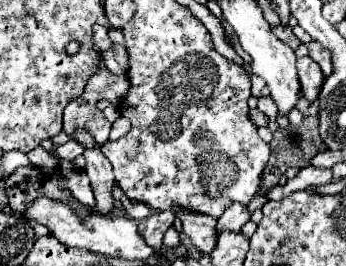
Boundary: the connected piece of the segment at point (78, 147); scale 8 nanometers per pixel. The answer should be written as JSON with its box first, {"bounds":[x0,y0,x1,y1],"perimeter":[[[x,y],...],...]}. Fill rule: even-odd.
{"bounds":[56,140,86,160],"perimeter":[[[68,140],[64,146],[56,146],[56,152],[58,152],[58,156],[62,160],[74,160],[76,156],[84,154],[84,150],[86,148],[80,142],[76,142],[76,140]]]}

